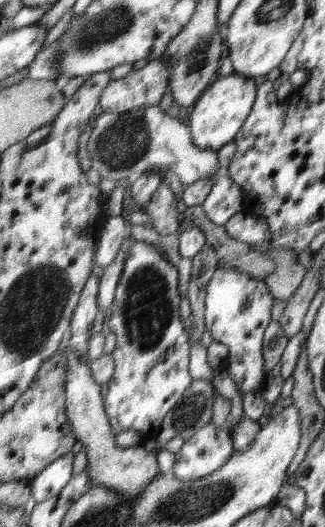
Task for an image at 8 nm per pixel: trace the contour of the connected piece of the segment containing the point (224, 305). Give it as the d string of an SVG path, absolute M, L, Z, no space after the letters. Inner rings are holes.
M218 267L206 288L205 325L211 332L213 341L228 346L227 371L233 377L242 397L247 392L261 391L267 378L268 374L265 374L263 366L262 340L270 324L274 302L273 295L262 280L253 278L235 267L229 269Z

